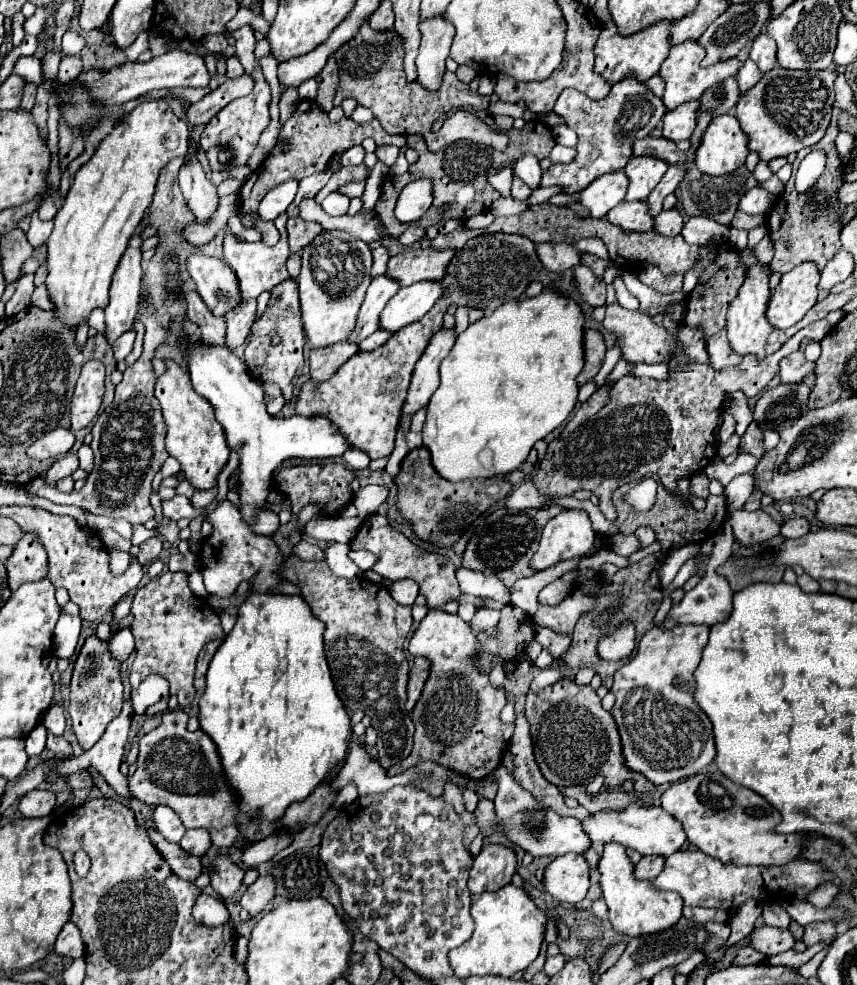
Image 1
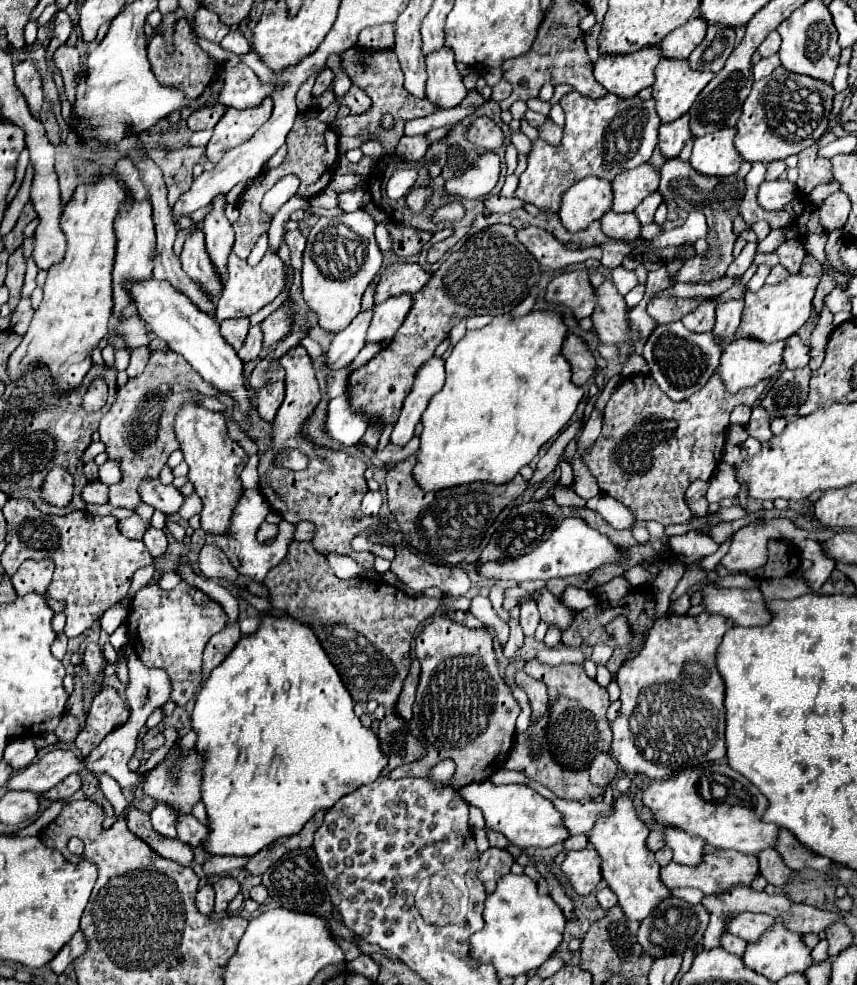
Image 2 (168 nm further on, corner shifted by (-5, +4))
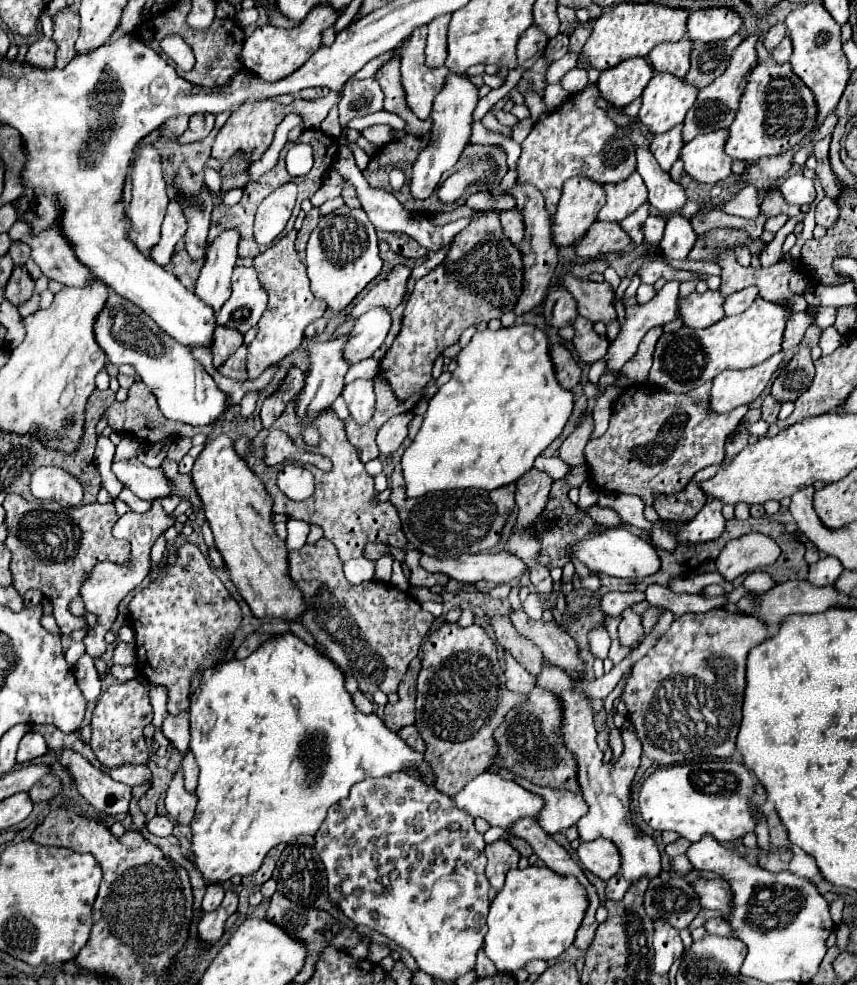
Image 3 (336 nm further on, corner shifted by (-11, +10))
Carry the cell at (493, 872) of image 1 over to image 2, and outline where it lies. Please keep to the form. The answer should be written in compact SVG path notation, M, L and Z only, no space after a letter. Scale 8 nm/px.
M489 848L479 856L479 880L483 882L487 894L491 894L497 882L511 872L515 858L509 850L503 848Z

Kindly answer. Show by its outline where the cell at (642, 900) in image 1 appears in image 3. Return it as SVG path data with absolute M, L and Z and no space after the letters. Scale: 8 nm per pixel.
M543 662L543 670L535 676L535 684L543 690L551 690L551 694L555 694L563 706L563 722L561 722L563 744L567 746L567 750L571 750L571 754L575 754L577 782L581 788L581 796L589 806L587 814L577 822L581 840L597 840L597 838L611 840L623 856L621 874L631 882L637 882L641 876L649 878L659 876L661 860L657 844L653 842L653 838L649 838L647 834L643 834L633 826L629 812L629 786L641 760L641 742L635 734L633 724L629 720L623 722L623 754L617 760L603 762L603 752L599 750L596 742L597 730L594 726L591 702L583 692L575 690L575 678L571 678L563 668Z

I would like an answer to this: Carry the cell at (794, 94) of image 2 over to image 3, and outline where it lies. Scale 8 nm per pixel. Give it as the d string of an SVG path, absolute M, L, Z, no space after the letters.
M773 58L759 62L745 84L735 120L727 128L725 152L733 160L755 160L761 156L775 156L793 148L803 136L813 130L817 104L811 90L791 70L791 64L777 64Z

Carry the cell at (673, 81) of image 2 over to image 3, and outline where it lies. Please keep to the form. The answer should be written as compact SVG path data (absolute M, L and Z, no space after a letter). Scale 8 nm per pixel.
M655 74L641 94L639 122L651 134L663 134L681 124L697 98L697 88L671 74Z

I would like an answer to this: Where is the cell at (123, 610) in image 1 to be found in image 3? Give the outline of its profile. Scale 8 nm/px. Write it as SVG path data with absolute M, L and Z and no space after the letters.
M161 534L157 540L155 540L155 544L153 544L153 550L151 550L151 566L155 568L159 562L161 562L161 558L163 558L163 552L165 552L165 536Z

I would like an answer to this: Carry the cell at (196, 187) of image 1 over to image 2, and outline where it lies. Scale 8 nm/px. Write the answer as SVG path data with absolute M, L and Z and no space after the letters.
M225 194L215 196L209 204L211 210L203 218L203 234L205 234L207 252L219 274L225 272L227 256L229 256L229 252L233 248L233 240L235 240L231 222L225 216L225 204L227 204Z

